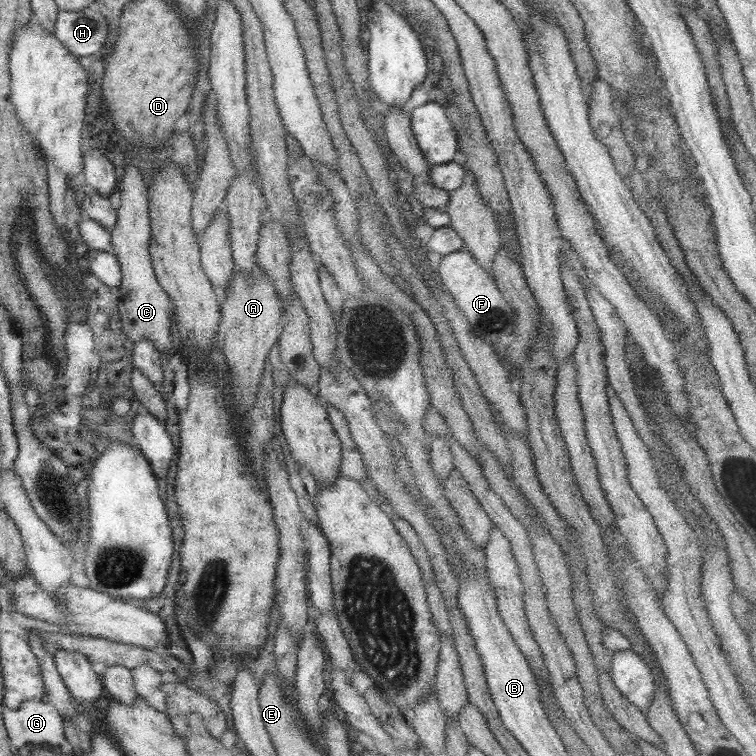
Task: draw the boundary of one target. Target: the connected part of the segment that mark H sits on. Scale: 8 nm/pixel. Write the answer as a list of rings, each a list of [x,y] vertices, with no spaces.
[[[88,7],[75,12],[59,11],[52,32],[63,48],[75,57],[97,52],[104,43],[106,34],[104,16]]]

